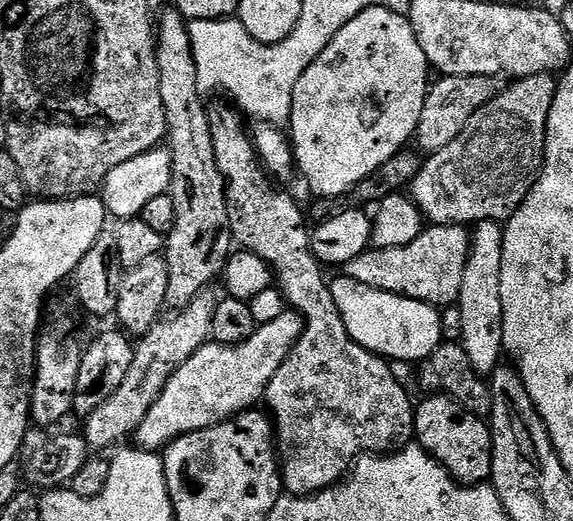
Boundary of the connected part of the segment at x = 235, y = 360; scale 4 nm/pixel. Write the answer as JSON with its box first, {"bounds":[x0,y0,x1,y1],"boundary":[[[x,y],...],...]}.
{"bounds":[134,309,304,452],"boundary":[[[286,309],[280,317],[270,321],[269,324],[257,326],[254,337],[250,337],[250,341],[239,343],[236,347],[227,347],[211,341],[205,343],[198,349],[198,353],[194,353],[194,357],[190,357],[190,361],[186,361],[186,365],[182,365],[172,374],[162,397],[154,401],[154,409],[150,409],[150,413],[146,413],[146,421],[138,425],[134,436],[135,446],[145,451],[159,452],[186,433],[194,433],[225,423],[228,419],[253,410],[263,400],[264,391],[270,385],[274,373],[278,373],[282,361],[286,361],[292,346],[299,341],[302,332],[304,332],[304,318],[296,311]]]}

